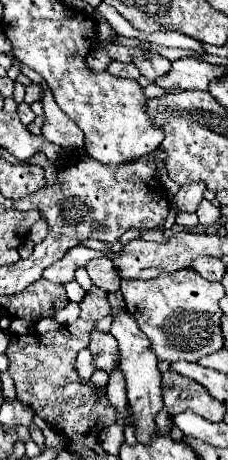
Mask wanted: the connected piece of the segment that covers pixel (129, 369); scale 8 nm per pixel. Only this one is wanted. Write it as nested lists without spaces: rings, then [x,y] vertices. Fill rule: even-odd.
[[[119,308],[117,312],[111,312],[113,316],[113,324],[111,324],[111,334],[117,338],[119,348],[121,348],[121,356],[123,356],[123,364],[121,370],[125,374],[125,382],[127,382],[127,400],[129,400],[129,410],[133,416],[133,426],[135,426],[135,438],[141,444],[151,444],[157,430],[155,430],[155,420],[157,414],[163,410],[163,394],[161,394],[161,372],[157,368],[157,358],[149,348],[149,340],[147,336],[139,330],[139,326],[135,324],[135,320],[131,318],[131,314],[125,308]]]

